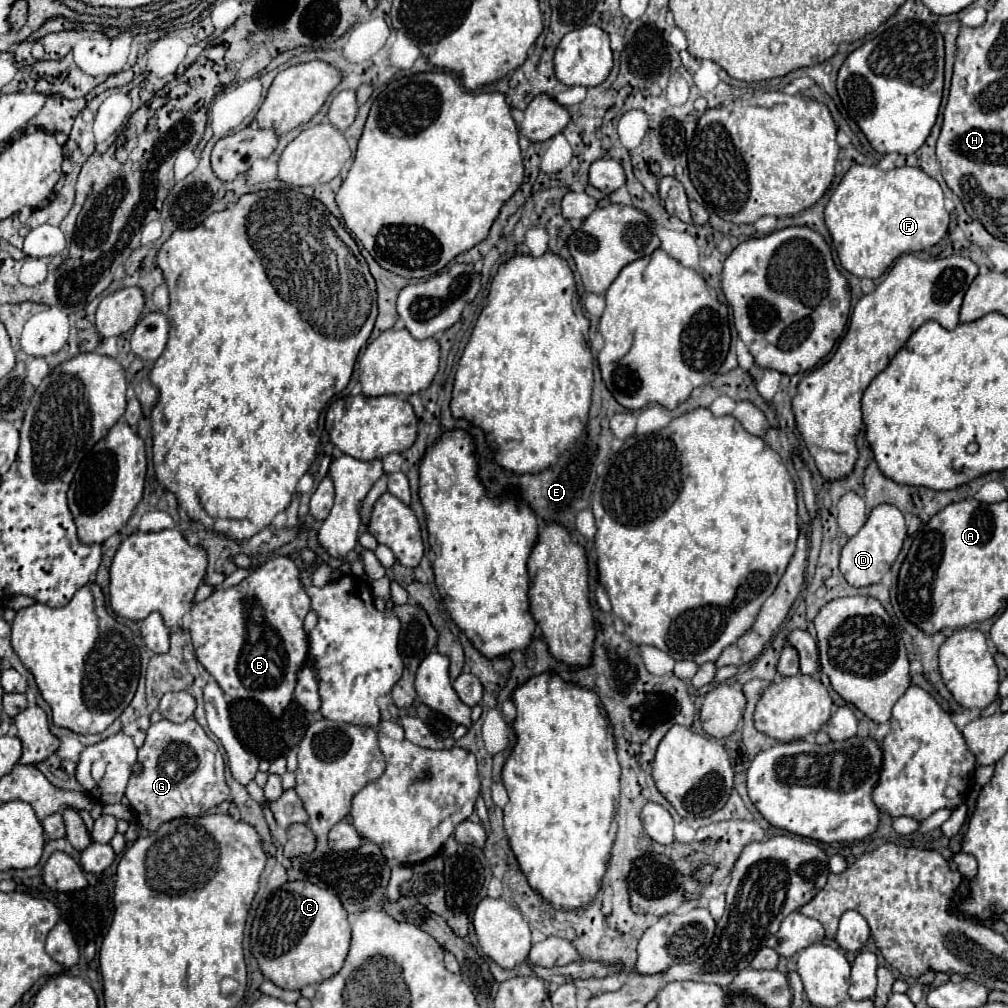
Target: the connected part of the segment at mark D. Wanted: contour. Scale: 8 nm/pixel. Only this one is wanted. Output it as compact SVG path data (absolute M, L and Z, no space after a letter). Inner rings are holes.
M877 505L869 519L865 521L865 525L859 529L859 533L855 537L851 537L845 545L845 549L841 551L841 573L847 579L849 585L853 587L867 587L867 585L875 585L883 579L885 571L891 569L891 565L895 563L901 547L903 547L903 539L907 535L907 527L905 527L905 519L903 513L895 507L895 505Z

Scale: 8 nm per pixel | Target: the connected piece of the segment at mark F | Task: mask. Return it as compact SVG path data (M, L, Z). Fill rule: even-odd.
M853 165L825 207L825 225L843 269L857 277L877 279L897 257L937 245L947 233L949 213L943 207L939 183L921 169L881 171L879 167Z

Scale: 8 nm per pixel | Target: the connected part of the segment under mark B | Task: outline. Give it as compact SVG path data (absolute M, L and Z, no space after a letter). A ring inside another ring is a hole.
M275 557L265 561L239 585L229 589L215 589L213 595L191 609L191 639L199 663L215 677L219 687L233 699L255 699L263 703L275 719L281 719L289 707L299 671L309 655L309 641L303 629L305 615L311 611L311 599L301 583L301 573L289 557Z

